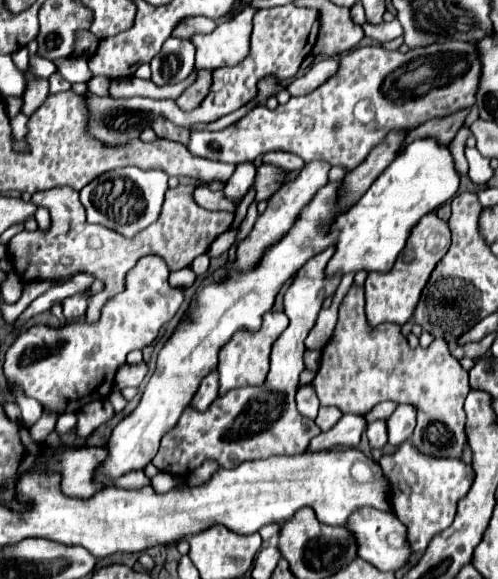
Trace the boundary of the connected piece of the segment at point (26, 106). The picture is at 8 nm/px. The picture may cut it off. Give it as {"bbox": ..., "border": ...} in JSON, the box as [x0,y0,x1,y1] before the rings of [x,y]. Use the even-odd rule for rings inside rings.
{"bbox":[21,67,49,117],"border":[[[29,67],[23,71],[23,77],[25,77],[25,83],[27,85],[25,85],[25,91],[21,95],[21,99],[23,99],[21,113],[29,117],[49,97],[49,87],[47,87],[47,79],[31,75],[31,69]]]}

